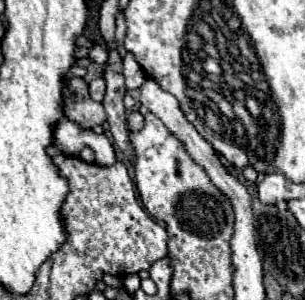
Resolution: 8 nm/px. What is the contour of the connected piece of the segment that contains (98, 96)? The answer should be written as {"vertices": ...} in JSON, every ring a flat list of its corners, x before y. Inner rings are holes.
{"vertices":[[98,77,98,79,94,79,90,85,90,97,94,99,94,101,102,101,104,99,104,91,106,91,106,83,104,83,104,77]]}

